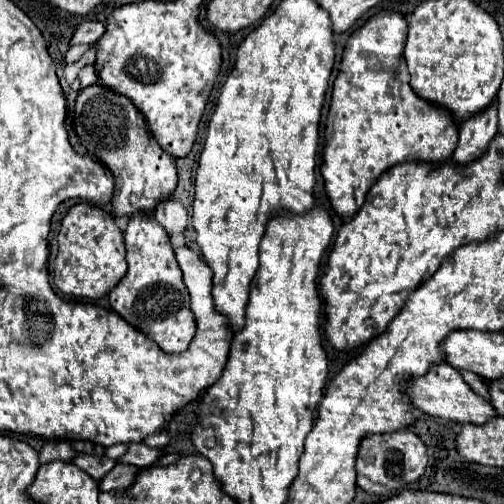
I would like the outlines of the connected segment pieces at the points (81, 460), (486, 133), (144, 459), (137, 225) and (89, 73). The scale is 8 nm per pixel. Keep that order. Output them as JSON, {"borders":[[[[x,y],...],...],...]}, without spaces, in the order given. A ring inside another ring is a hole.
{"borders":[[[[77,454],[75,460],[71,460],[71,462],[75,466],[79,466],[81,470],[85,470],[95,480],[101,480],[115,466],[115,460],[111,460],[107,456],[91,456],[91,454]]],[[[493,100],[493,104],[489,104],[487,110],[473,114],[469,118],[465,118],[465,122],[461,122],[459,126],[459,144],[453,152],[453,160],[467,164],[467,160],[475,160],[477,156],[483,154],[483,150],[487,148],[487,144],[491,142],[491,138],[497,132],[497,120],[495,120],[495,104],[497,100]]],[[[131,444],[127,452],[117,460],[117,464],[131,464],[143,468],[143,466],[151,466],[159,456],[161,452],[157,448],[147,448],[145,444]]],[[[137,214],[129,220],[125,246],[129,270],[123,280],[109,292],[111,308],[133,328],[143,332],[145,336],[151,336],[151,340],[155,340],[163,352],[185,352],[195,336],[195,318],[189,310],[189,292],[183,284],[181,268],[175,260],[167,232],[151,214]]],[[[93,64],[85,66],[85,68],[79,72],[79,80],[81,80],[81,88],[87,88],[87,86],[91,86],[91,84],[97,82],[97,72],[95,72]]]]}

